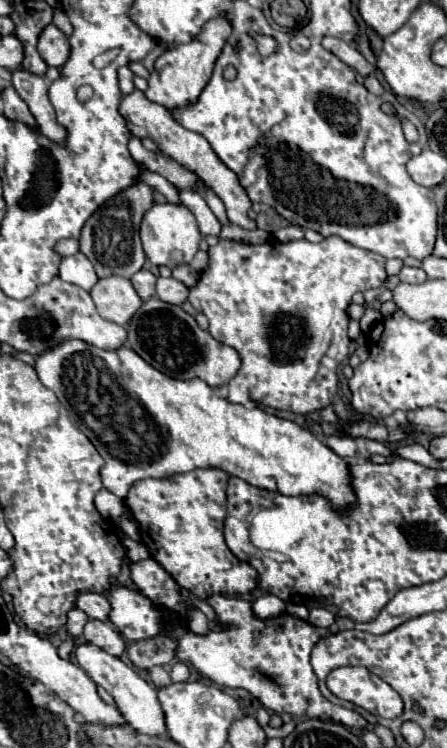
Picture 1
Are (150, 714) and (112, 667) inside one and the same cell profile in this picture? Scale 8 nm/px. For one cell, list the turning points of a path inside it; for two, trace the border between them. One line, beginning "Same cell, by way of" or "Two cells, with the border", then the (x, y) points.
Same cell, by way of (137, 686)

